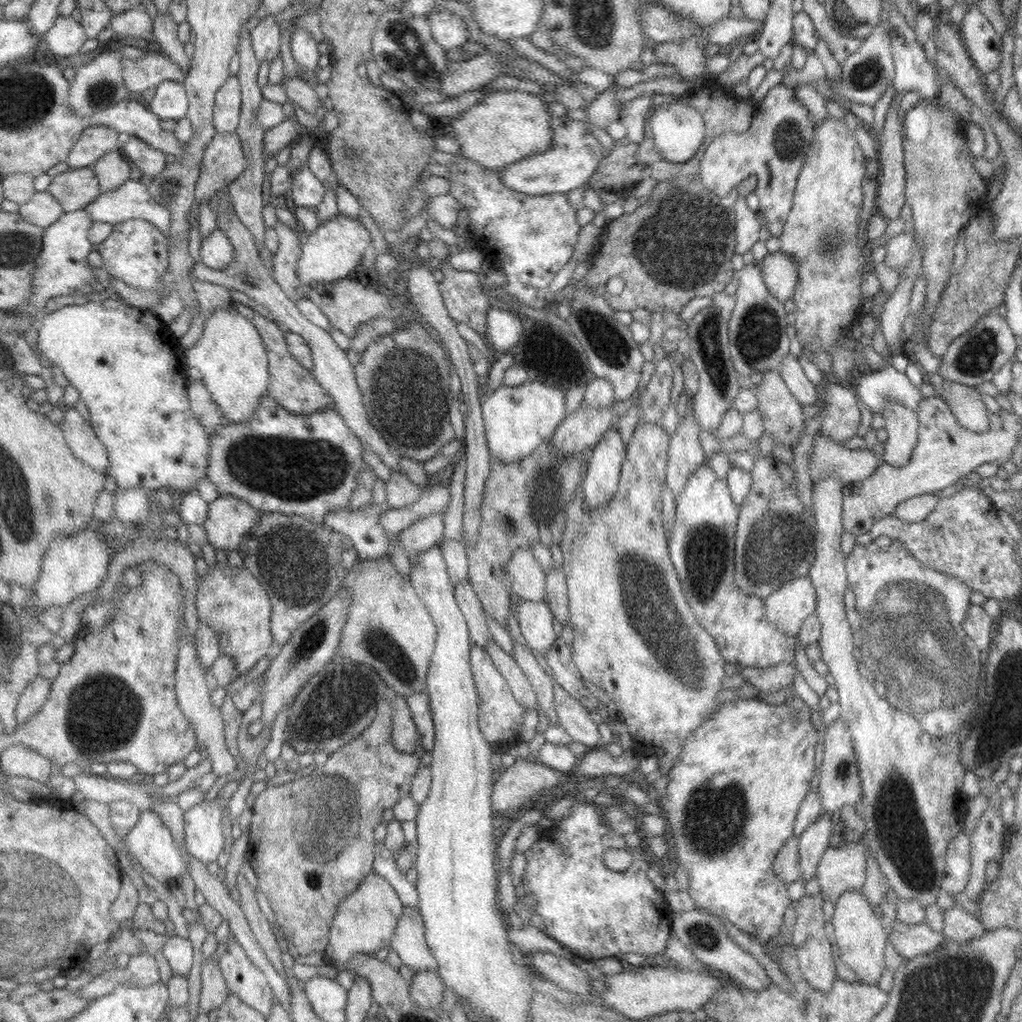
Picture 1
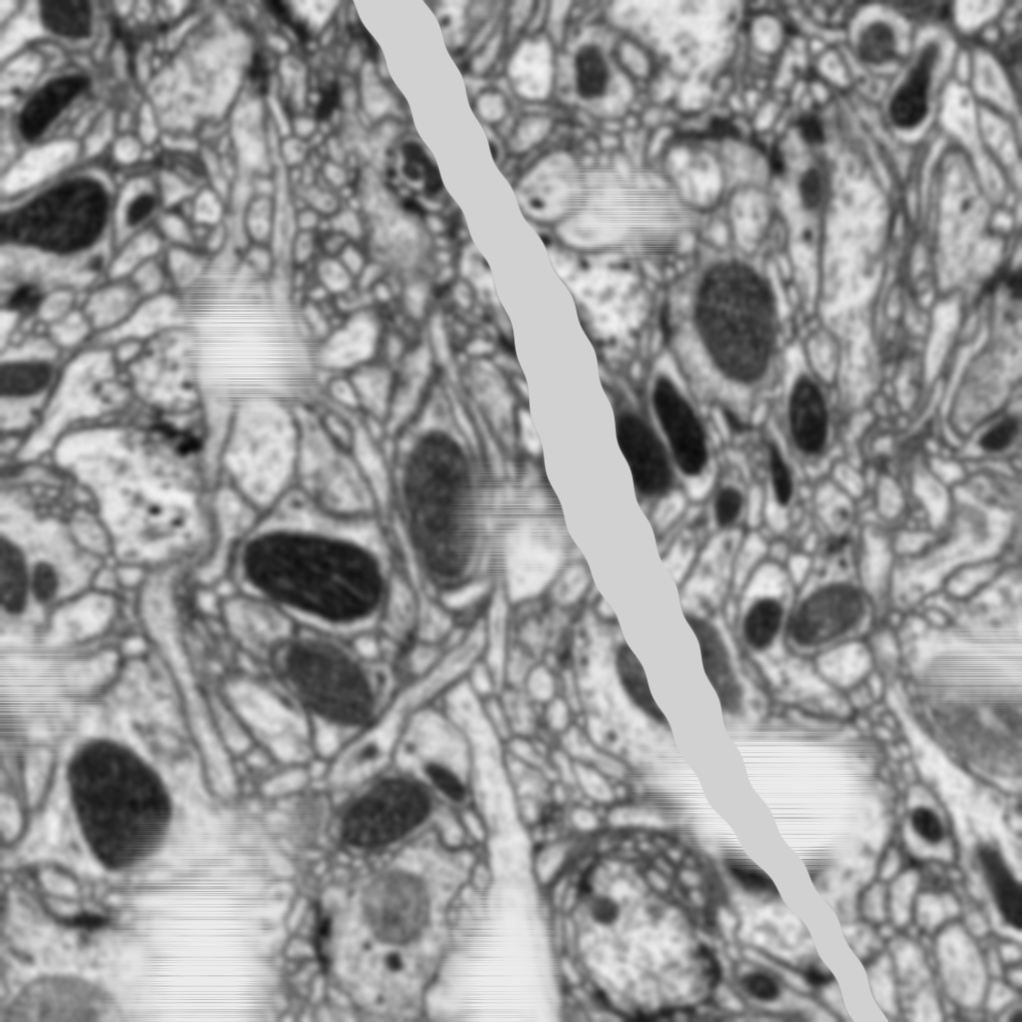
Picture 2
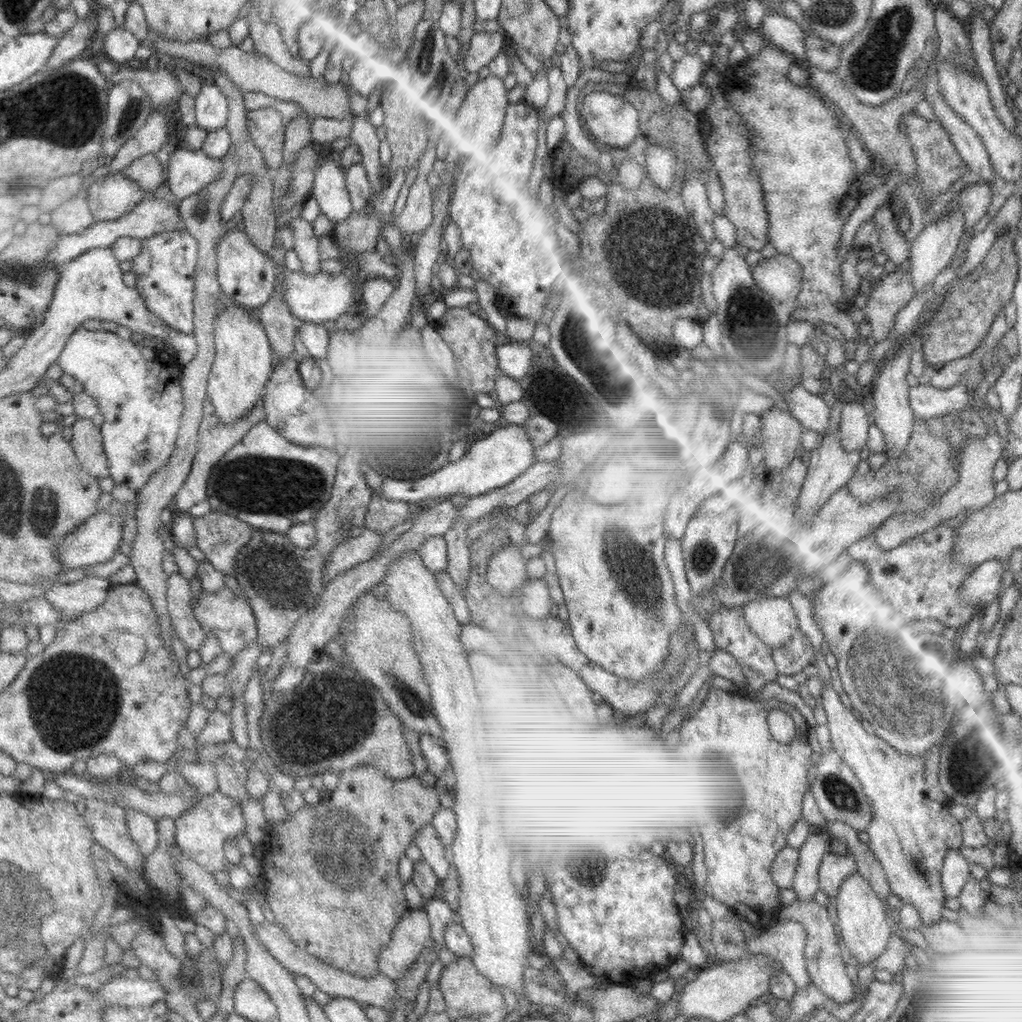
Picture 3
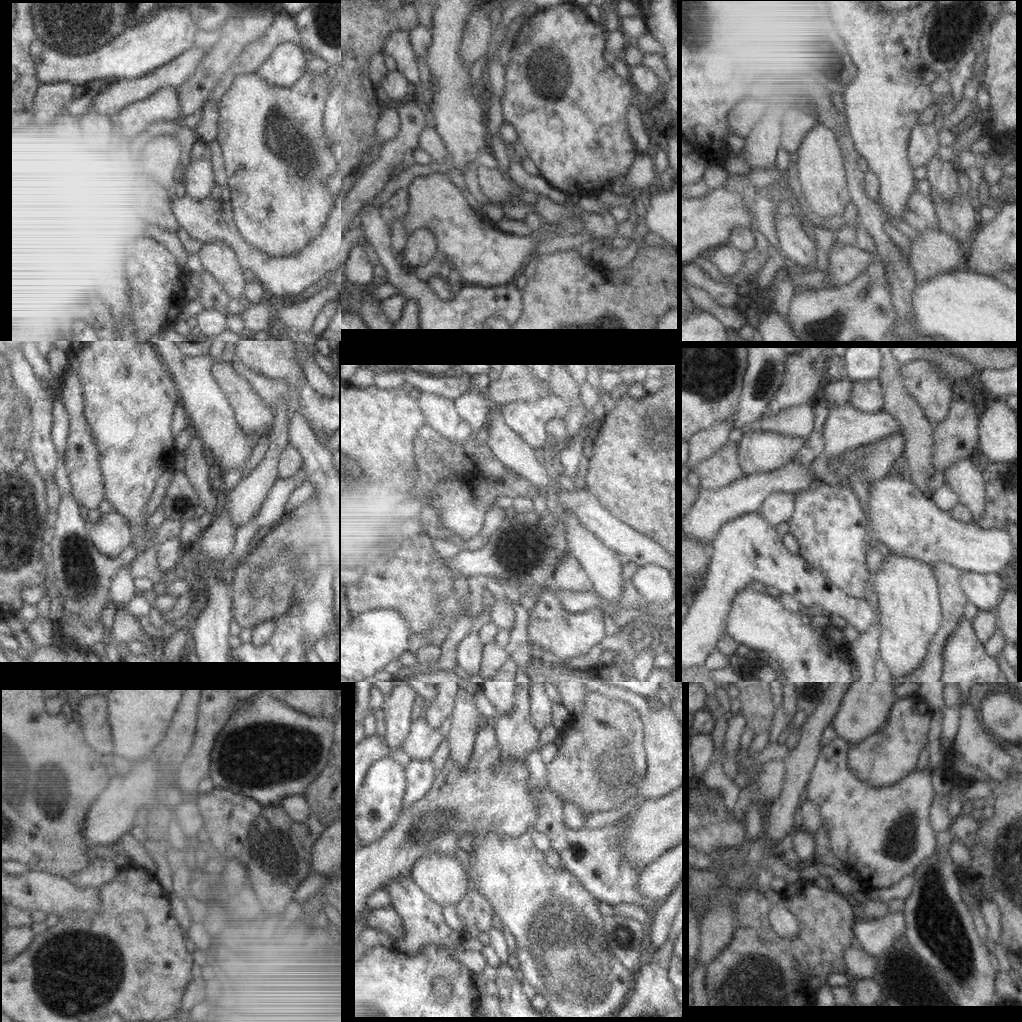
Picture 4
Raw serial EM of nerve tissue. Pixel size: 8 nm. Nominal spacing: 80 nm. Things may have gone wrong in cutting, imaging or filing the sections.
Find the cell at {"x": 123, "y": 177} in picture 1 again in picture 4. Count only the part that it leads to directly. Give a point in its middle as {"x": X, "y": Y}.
{"x": 799, "y": 422}

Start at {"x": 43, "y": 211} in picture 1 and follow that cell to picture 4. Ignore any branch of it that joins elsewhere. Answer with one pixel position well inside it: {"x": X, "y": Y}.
{"x": 722, "y": 469}

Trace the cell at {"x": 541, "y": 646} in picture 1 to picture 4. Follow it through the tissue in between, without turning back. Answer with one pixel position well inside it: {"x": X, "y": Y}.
{"x": 200, "y": 180}

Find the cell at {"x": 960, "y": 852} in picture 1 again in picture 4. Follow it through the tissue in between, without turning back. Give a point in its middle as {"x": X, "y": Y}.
{"x": 922, "y": 145}

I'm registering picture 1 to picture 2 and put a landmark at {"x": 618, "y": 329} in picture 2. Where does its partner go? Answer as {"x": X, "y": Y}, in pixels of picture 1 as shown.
{"x": 540, "y": 261}

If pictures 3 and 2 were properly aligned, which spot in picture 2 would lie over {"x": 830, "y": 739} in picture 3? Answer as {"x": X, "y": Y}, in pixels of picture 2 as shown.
{"x": 919, "y": 775}

